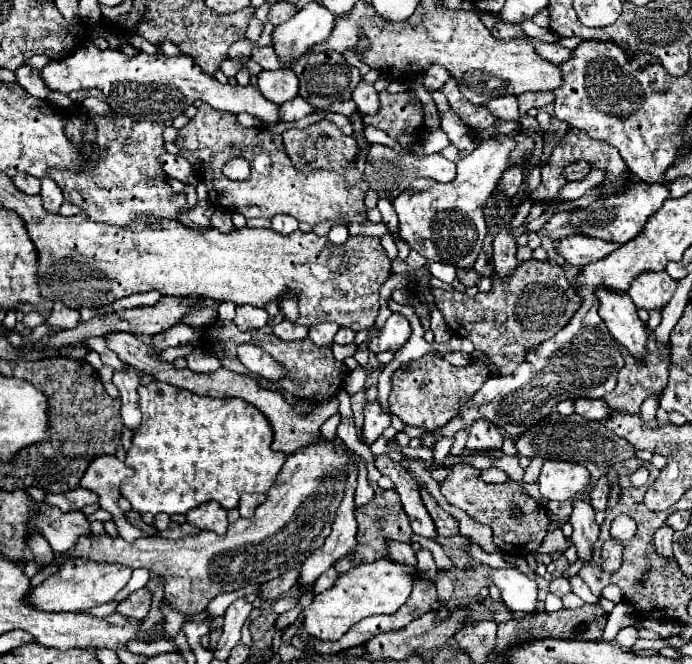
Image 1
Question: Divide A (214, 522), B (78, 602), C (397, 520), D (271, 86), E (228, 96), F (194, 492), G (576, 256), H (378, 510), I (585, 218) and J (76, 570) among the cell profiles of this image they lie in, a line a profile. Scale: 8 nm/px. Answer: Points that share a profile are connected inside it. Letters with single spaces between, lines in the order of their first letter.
A
B J
C H
D
E
F
G
I

